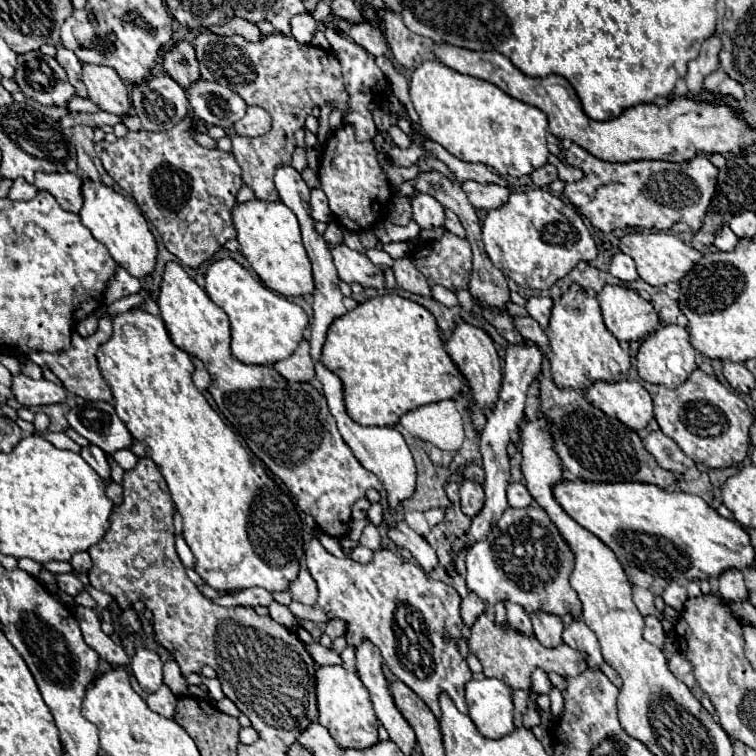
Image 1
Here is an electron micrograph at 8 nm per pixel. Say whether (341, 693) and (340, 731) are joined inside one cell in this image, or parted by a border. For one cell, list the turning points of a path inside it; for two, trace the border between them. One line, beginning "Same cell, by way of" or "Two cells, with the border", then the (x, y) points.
Same cell, by way of (342, 712)

